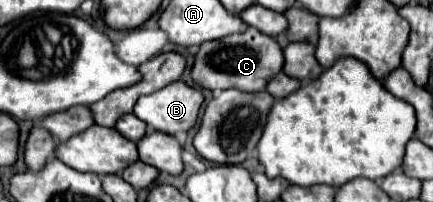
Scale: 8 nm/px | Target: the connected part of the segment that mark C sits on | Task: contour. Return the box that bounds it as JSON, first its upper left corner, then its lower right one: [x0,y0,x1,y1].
[191,29,283,93]

